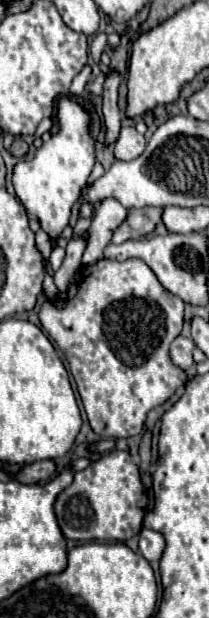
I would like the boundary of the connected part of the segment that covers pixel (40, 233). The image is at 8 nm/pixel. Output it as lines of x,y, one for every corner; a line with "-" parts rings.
39,229
35,233
35,242
36,242
37,248
42,253
42,256
45,259
46,270
50,271
50,273
54,273
54,271
52,271
52,269
50,269
50,263
48,261
48,258
52,251
52,244
51,244
50,237
42,229

